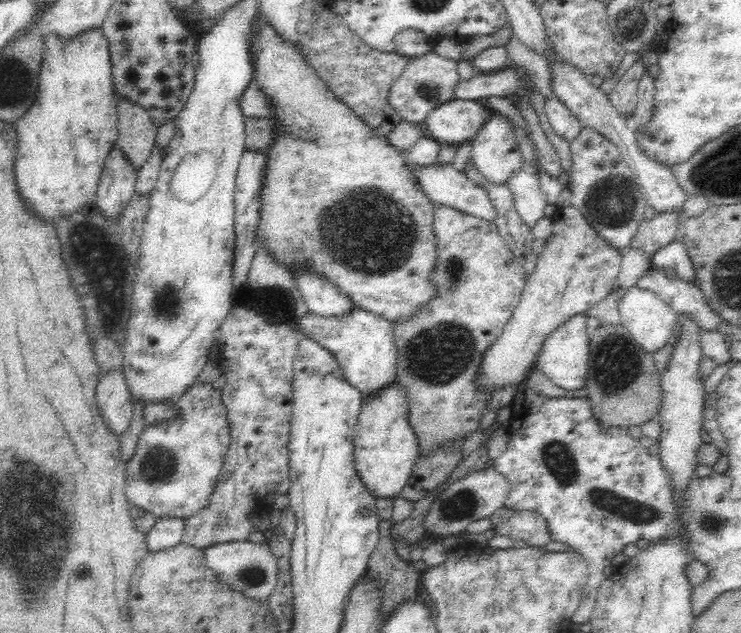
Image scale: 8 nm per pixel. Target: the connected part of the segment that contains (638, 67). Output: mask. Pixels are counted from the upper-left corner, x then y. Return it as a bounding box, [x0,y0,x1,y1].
[609,61,646,118]

